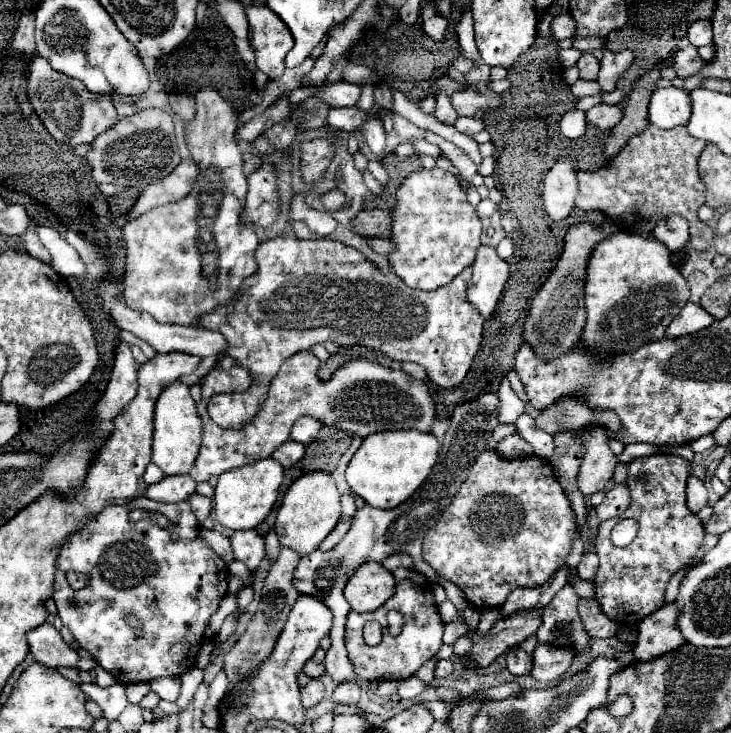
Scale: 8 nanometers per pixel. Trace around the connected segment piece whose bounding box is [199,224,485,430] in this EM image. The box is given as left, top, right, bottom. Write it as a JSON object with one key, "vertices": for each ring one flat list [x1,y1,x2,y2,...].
{"vertices":[[291,224,277,238,263,240,255,250,257,272,249,276,233,302,215,308,201,316,199,328,221,332,227,340,227,356,235,358,237,366,247,368,255,376,255,384,242,393,217,394,209,400,207,410,215,424,221,428,243,428,261,408,267,398,269,382,277,374,283,360,299,350,307,350,319,342,335,342,339,346,367,346,387,354,399,362,415,362,425,368,427,378,439,388,457,388,479,350,483,334,483,316,467,302,467,284,471,280,471,268,465,268,451,284,433,292,411,290,395,274,381,274,363,254,333,240,301,240,293,234]]}

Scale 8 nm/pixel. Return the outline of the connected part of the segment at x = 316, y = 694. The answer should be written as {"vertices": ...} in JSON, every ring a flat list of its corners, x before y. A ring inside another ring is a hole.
{"vertices":[[311,680,305,688,301,688,301,700,303,700,303,706,305,708,313,708,321,702,323,698,323,684,321,680]]}

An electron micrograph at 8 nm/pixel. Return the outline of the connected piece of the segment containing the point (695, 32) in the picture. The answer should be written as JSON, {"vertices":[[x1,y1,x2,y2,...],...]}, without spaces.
{"vertices":[[695,20,691,28,687,30,687,40,693,46,711,46,713,44,713,32,711,32,711,22,709,20]]}

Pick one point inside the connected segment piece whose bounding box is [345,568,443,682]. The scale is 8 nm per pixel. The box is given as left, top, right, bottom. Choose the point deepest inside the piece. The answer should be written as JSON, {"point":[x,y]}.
{"point":[397,657]}

